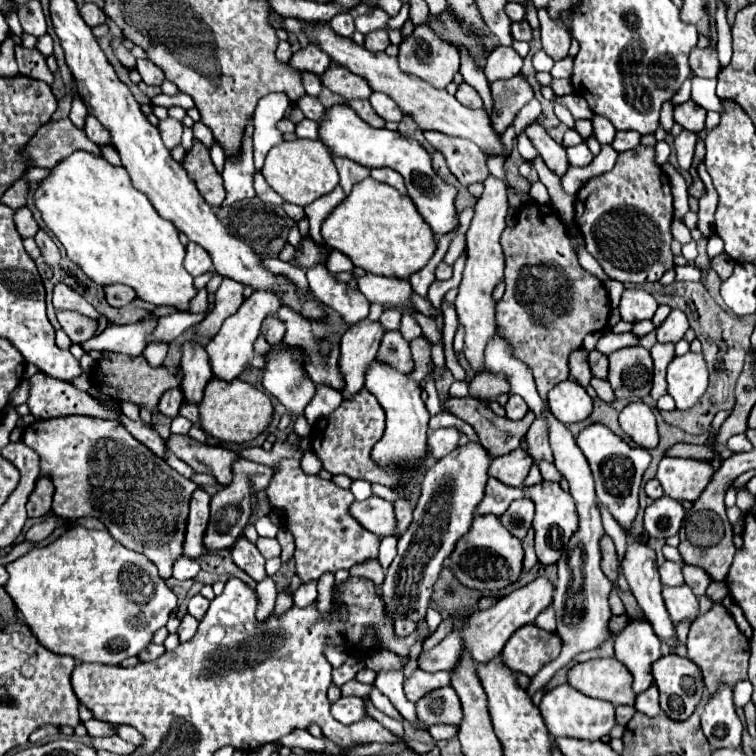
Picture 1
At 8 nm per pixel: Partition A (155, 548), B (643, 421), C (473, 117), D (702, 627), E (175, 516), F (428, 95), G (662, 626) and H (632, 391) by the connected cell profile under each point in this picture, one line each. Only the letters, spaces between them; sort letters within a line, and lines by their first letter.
A E
B
C F
D
G
H

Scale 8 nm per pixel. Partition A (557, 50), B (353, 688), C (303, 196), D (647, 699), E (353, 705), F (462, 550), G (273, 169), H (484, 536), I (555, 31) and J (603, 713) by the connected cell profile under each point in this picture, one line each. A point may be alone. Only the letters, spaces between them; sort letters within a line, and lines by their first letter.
A I
B
C G
D
E
F H
J

